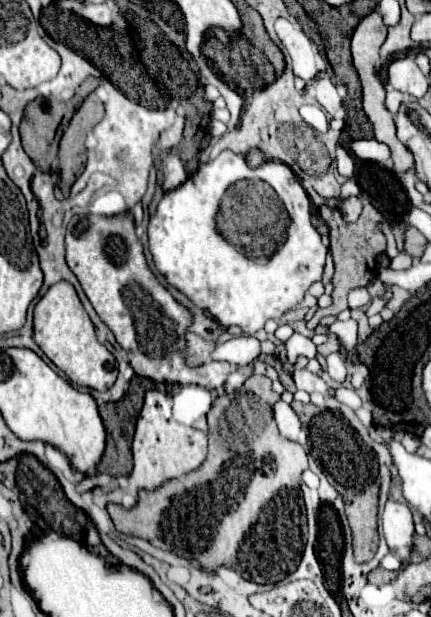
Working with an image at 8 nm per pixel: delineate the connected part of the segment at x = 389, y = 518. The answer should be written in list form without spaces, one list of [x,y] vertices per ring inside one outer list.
[[[388,499],[382,513],[382,531],[390,551],[406,561],[414,541],[414,523],[410,507],[406,503]]]

